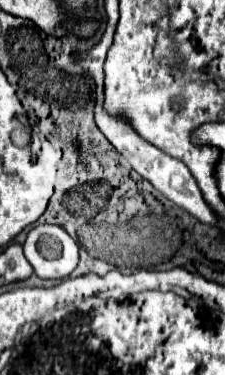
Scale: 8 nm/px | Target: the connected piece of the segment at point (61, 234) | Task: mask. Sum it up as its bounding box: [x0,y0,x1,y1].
[23,225,79,279]

